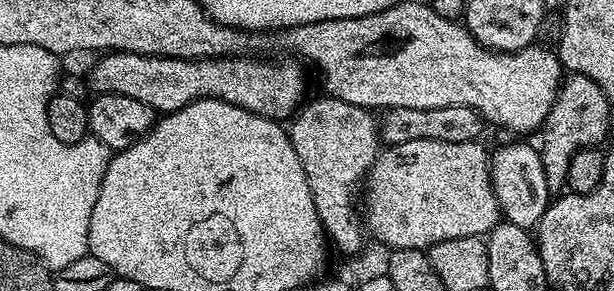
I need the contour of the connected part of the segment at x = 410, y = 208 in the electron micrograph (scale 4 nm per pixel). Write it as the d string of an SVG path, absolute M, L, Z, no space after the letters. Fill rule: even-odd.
M420 140L419 142L403 142L402 144L395 144L386 147L384 151L380 153L377 157L377 161L369 168L369 175L365 177L363 181L363 224L367 229L368 235L373 236L381 244L386 244L386 249L396 250L398 248L420 248L422 250L428 250L431 245L435 242L447 242L447 238L467 238L468 236L479 236L482 238L488 237L489 231L495 227L495 225L502 223L503 217L501 215L501 210L499 202L496 201L495 190L492 188L492 178L490 176L490 153L484 148L484 143L472 140L471 142L439 142L438 140Z

